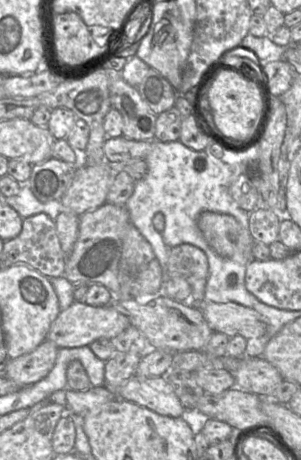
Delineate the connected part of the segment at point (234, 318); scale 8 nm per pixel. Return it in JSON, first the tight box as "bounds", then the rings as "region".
{"bounds":[199,301,267,339],"region":[[[205,301],[199,308],[213,332],[250,339],[261,337],[267,331],[267,324],[257,311],[238,303]]]}

